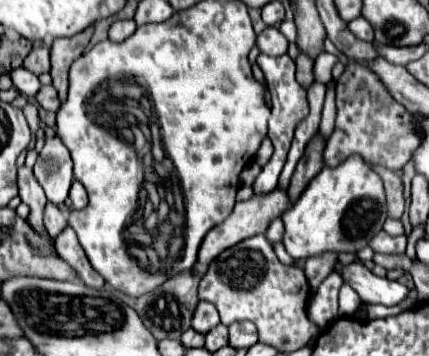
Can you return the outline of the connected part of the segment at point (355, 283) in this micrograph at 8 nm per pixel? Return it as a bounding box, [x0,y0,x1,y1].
[336,264,410,306]

